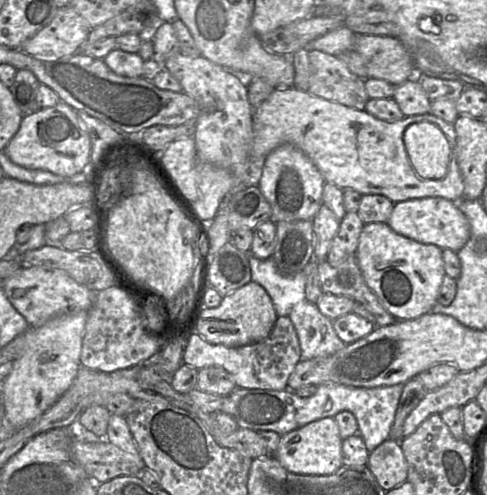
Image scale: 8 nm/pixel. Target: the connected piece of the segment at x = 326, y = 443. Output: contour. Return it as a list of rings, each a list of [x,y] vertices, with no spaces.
[[[326,417],[310,422],[301,428],[297,428],[282,435],[276,452],[270,457],[275,457],[286,470],[295,474],[330,475],[335,473],[343,465],[342,440],[339,427],[334,417]]]

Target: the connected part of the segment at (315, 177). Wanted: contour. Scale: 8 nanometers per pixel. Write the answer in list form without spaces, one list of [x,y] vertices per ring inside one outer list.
[[[284,144],[273,150],[264,160],[258,187],[272,208],[272,220],[298,221],[309,220],[318,213],[322,202],[325,180],[300,149],[291,144]]]

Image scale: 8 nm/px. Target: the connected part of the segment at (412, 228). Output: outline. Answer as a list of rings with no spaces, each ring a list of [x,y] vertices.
[[[443,197],[409,199],[394,204],[387,224],[397,233],[424,244],[458,252],[470,238],[470,224],[457,202]]]

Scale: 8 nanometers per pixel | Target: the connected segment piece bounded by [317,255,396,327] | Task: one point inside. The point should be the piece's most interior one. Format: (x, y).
(346, 279)

